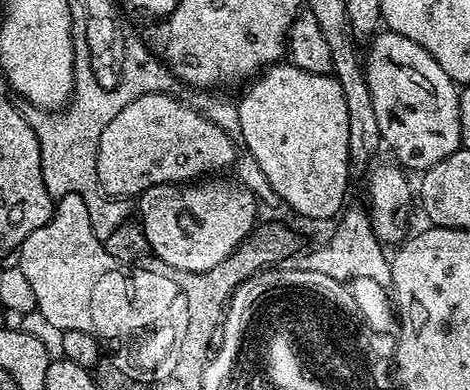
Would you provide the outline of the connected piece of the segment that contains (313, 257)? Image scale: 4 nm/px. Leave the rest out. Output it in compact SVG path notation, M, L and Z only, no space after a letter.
M363 206L349 207L341 212L334 233L324 245L312 251L300 250L285 257L277 264L277 268L286 272L322 273L326 277L345 283L352 283L359 277L371 278L372 281L379 282L381 288L389 290L392 283L390 259L384 253L385 246L375 235L369 210Z

